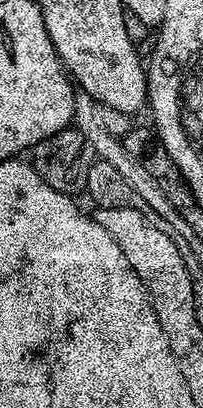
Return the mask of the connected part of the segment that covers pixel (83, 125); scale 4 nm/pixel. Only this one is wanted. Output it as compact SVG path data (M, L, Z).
M80 91L76 93L74 105L73 126L80 134L85 135L92 147L93 154L101 161L108 162L112 167L121 172L122 179L126 180L131 188L142 201L147 204L149 212L170 231L183 230L185 228L184 219L173 204L170 203L166 195L163 194L160 186L155 182L153 175L146 168L142 167L139 160L129 155L123 149L123 142L118 138L116 129L120 127L123 113L106 104L92 98L90 94Z

